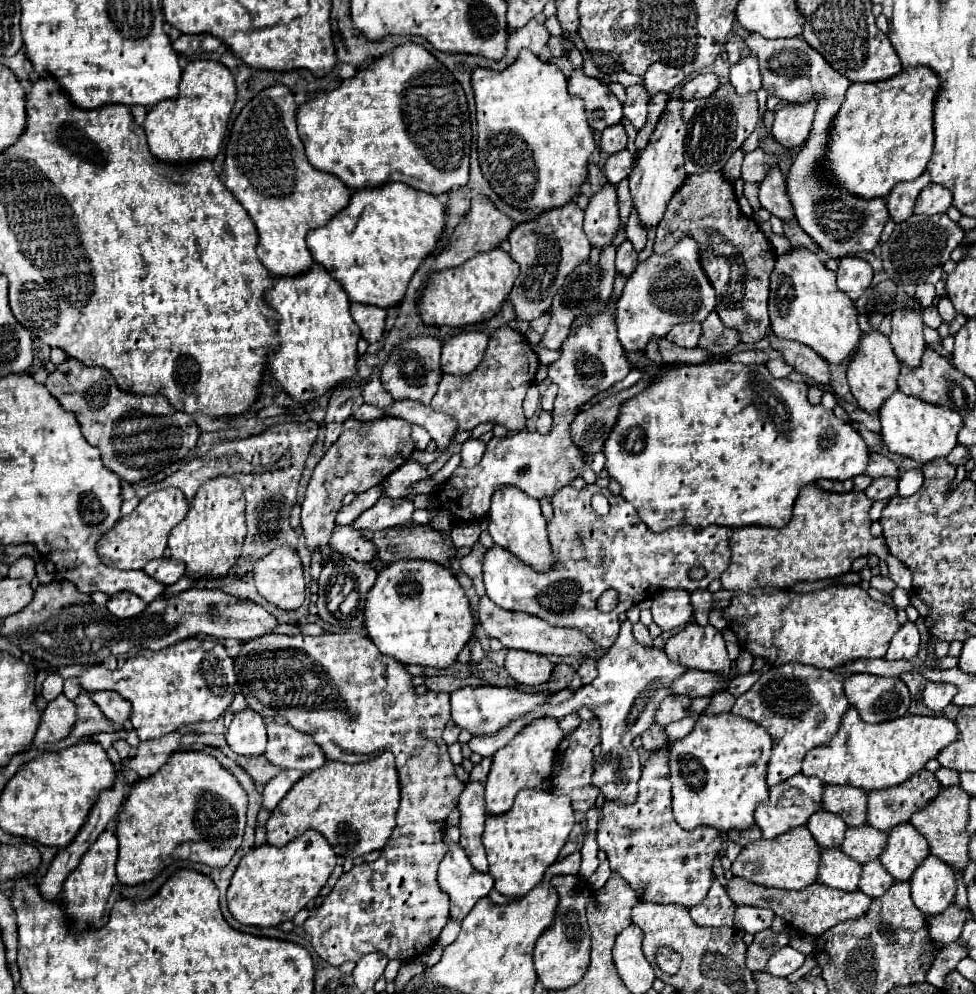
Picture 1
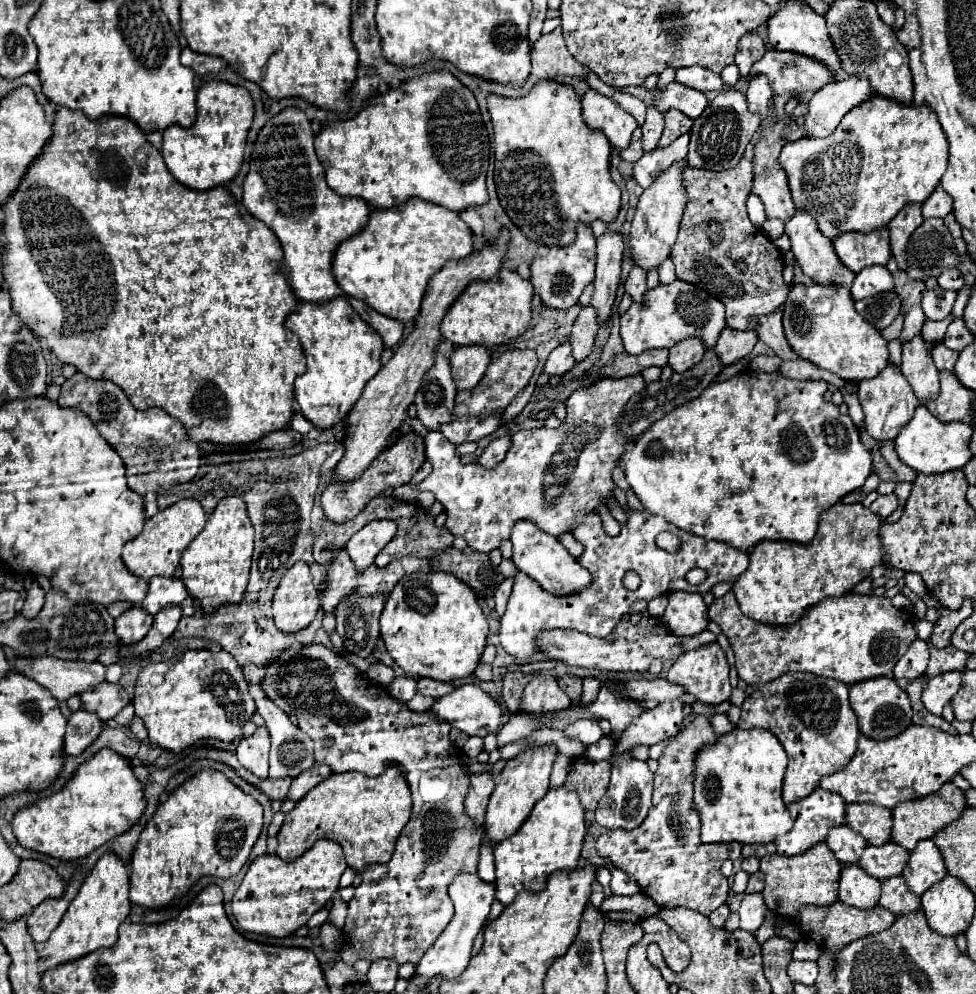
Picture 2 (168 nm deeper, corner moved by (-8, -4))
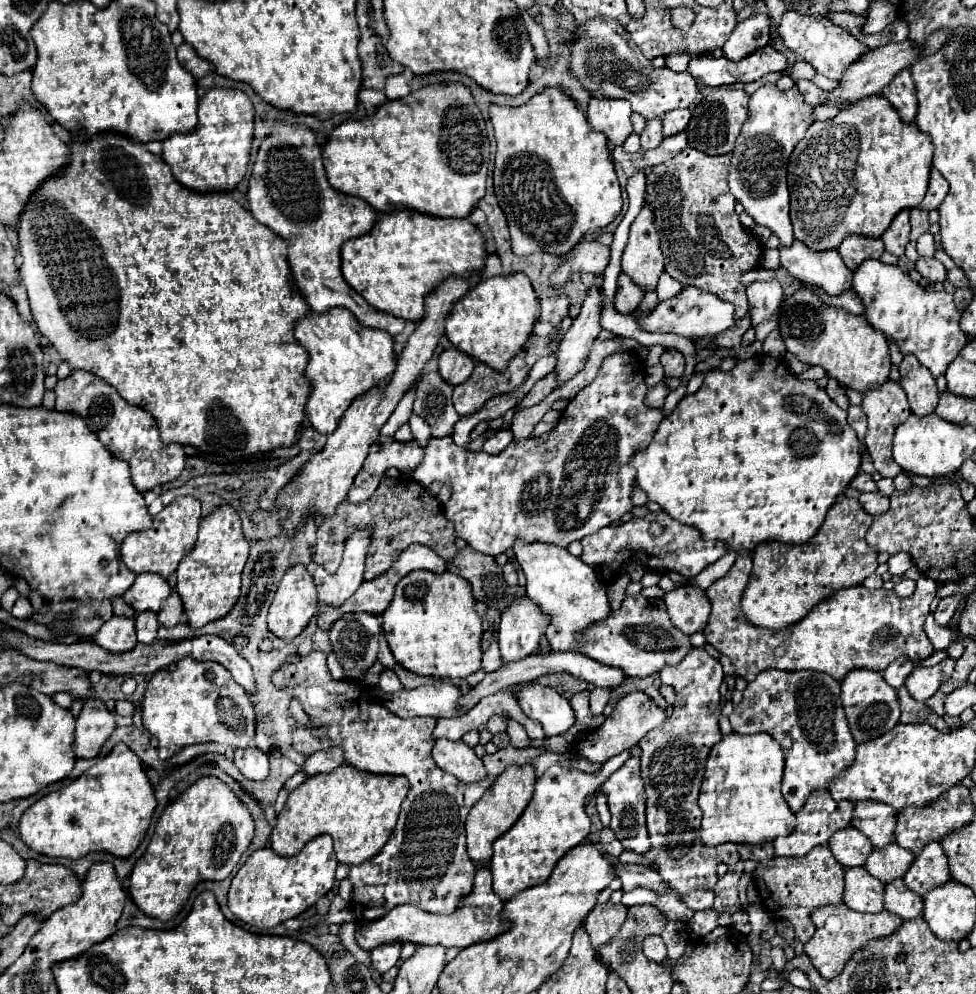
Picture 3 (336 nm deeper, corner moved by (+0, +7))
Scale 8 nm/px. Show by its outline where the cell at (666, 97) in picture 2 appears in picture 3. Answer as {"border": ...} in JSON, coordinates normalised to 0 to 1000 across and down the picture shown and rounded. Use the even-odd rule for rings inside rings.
{"border":[[[630,18],[601,20],[595,32],[585,32],[583,42],[583,72],[597,85],[599,91],[603,91],[606,99],[644,101],[651,107],[649,113],[657,115],[661,121],[675,119],[692,109],[706,109],[714,95],[714,87],[704,72],[694,74],[685,68],[669,68],[667,60],[657,54],[657,50]]]}

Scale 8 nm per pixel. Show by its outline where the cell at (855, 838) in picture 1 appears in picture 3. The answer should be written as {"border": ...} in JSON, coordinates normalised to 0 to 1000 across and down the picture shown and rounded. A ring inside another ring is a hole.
{"border":[[[917,847],[907,853],[897,853],[894,859],[890,859],[886,873],[892,881],[903,885],[905,889],[911,889],[919,883],[925,883],[927,877],[933,873],[938,865],[938,859],[919,851]]]}

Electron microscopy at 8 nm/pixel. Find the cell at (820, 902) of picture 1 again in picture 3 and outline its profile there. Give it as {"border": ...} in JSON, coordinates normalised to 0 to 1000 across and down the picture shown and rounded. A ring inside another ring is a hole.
{"border":[[[866,909],[849,911],[849,913],[843,911],[843,913],[835,915],[831,924],[833,924],[833,930],[835,930],[837,938],[825,950],[825,960],[831,964],[833,972],[839,976],[839,980],[845,982],[845,984],[856,984],[860,978],[864,978],[866,970],[874,964],[874,960],[878,956],[884,956],[892,946],[913,942],[925,930],[923,924],[911,920],[909,915],[905,915],[903,920],[882,920],[882,918],[872,915]]]}

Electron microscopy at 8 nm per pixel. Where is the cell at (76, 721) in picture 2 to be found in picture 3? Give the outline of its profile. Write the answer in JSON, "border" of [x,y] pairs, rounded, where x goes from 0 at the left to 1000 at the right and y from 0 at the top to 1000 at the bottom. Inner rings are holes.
{"border":[[[87,704],[85,716],[79,722],[79,763],[97,763],[118,734],[118,722],[103,704]]]}

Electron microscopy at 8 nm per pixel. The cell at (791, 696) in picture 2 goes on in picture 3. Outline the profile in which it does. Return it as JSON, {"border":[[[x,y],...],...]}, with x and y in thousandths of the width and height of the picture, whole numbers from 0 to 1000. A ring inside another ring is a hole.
{"border":[[[784,674],[772,686],[765,688],[759,708],[747,720],[751,736],[755,738],[776,738],[784,736],[798,746],[804,759],[804,779],[802,779],[802,803],[813,817],[819,817],[835,795],[849,795],[851,785],[856,785],[866,773],[874,769],[876,746],[870,738],[866,726],[866,716],[860,702],[860,686],[843,676],[802,676],[802,674]]]}

